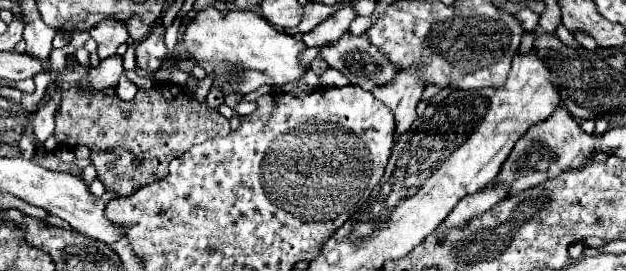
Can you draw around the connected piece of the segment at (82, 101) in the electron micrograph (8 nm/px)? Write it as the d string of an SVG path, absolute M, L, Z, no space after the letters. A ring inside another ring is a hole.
M79 65L77 69L65 69L61 75L57 75L57 81L63 87L61 107L55 115L55 137L61 145L87 145L91 149L91 159L97 169L99 181L107 187L107 191L115 191L119 197L131 195L143 185L155 183L157 179L163 179L167 175L167 165L183 155L191 145L195 145L199 139L215 139L229 135L229 119L225 119L221 113L211 111L205 103L193 101L187 91L173 83L161 83L153 85L151 89L141 89L131 101L123 101L117 95L107 93L89 93L81 95L77 91L77 81L81 75L85 75L87 67Z

